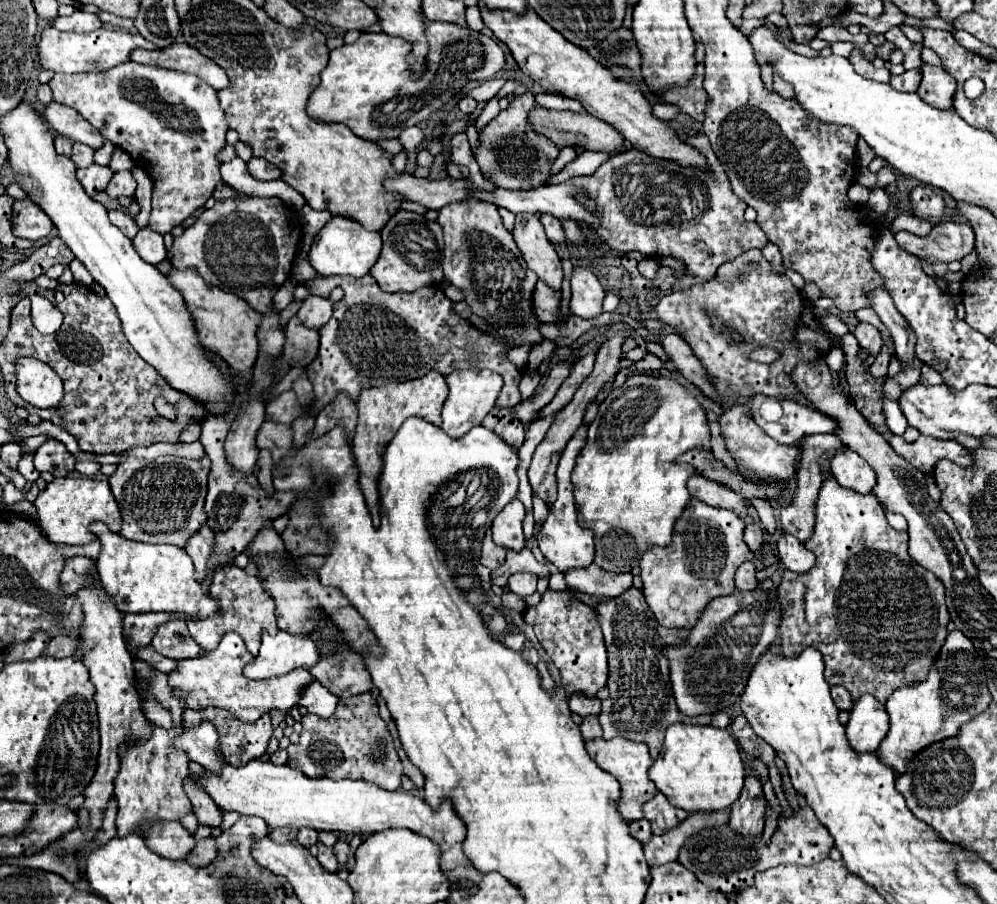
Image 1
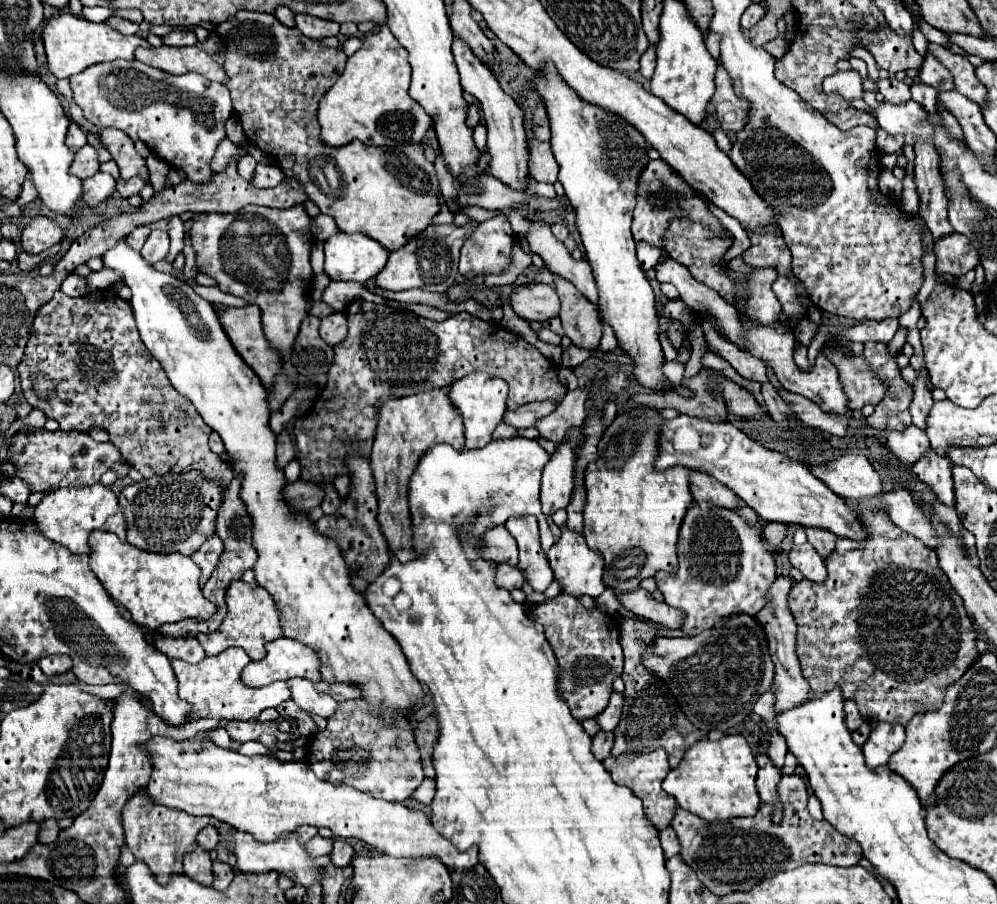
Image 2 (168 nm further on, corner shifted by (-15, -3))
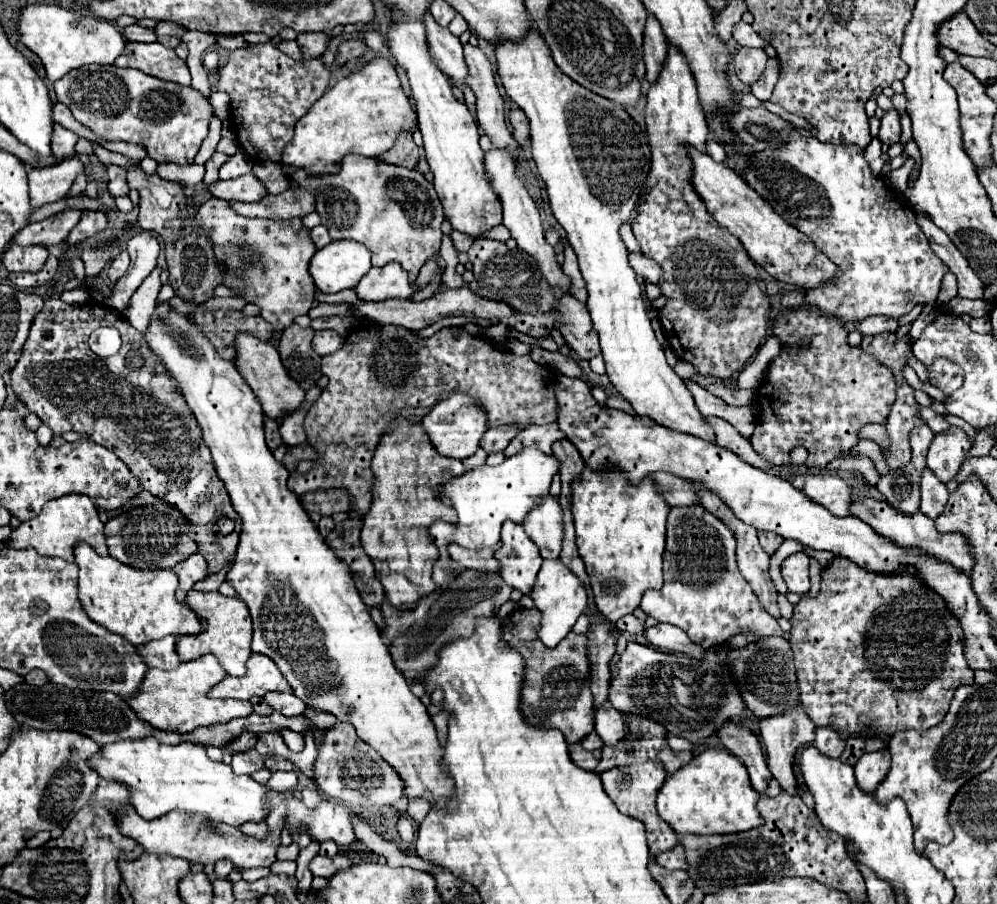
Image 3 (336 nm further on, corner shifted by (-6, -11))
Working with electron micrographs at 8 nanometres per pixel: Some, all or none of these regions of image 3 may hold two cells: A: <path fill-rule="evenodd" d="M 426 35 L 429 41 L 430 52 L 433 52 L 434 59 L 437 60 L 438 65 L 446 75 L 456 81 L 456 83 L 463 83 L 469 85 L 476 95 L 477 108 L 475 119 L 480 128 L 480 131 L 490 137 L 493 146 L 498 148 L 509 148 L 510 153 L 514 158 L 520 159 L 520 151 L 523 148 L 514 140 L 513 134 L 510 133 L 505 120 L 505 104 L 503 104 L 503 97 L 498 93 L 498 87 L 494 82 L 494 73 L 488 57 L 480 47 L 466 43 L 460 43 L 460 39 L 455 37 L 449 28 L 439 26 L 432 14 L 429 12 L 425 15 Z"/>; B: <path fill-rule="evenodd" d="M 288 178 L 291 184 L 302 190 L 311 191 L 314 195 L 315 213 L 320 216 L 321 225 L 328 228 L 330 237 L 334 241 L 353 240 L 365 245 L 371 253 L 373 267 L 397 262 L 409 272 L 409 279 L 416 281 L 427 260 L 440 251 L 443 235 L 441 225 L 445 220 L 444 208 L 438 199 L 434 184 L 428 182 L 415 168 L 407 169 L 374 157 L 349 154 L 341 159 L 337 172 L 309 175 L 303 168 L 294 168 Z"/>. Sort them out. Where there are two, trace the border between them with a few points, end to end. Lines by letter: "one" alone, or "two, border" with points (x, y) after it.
A: two, border (463, 45), (463, 59), (469, 72), (468, 84)
B: one

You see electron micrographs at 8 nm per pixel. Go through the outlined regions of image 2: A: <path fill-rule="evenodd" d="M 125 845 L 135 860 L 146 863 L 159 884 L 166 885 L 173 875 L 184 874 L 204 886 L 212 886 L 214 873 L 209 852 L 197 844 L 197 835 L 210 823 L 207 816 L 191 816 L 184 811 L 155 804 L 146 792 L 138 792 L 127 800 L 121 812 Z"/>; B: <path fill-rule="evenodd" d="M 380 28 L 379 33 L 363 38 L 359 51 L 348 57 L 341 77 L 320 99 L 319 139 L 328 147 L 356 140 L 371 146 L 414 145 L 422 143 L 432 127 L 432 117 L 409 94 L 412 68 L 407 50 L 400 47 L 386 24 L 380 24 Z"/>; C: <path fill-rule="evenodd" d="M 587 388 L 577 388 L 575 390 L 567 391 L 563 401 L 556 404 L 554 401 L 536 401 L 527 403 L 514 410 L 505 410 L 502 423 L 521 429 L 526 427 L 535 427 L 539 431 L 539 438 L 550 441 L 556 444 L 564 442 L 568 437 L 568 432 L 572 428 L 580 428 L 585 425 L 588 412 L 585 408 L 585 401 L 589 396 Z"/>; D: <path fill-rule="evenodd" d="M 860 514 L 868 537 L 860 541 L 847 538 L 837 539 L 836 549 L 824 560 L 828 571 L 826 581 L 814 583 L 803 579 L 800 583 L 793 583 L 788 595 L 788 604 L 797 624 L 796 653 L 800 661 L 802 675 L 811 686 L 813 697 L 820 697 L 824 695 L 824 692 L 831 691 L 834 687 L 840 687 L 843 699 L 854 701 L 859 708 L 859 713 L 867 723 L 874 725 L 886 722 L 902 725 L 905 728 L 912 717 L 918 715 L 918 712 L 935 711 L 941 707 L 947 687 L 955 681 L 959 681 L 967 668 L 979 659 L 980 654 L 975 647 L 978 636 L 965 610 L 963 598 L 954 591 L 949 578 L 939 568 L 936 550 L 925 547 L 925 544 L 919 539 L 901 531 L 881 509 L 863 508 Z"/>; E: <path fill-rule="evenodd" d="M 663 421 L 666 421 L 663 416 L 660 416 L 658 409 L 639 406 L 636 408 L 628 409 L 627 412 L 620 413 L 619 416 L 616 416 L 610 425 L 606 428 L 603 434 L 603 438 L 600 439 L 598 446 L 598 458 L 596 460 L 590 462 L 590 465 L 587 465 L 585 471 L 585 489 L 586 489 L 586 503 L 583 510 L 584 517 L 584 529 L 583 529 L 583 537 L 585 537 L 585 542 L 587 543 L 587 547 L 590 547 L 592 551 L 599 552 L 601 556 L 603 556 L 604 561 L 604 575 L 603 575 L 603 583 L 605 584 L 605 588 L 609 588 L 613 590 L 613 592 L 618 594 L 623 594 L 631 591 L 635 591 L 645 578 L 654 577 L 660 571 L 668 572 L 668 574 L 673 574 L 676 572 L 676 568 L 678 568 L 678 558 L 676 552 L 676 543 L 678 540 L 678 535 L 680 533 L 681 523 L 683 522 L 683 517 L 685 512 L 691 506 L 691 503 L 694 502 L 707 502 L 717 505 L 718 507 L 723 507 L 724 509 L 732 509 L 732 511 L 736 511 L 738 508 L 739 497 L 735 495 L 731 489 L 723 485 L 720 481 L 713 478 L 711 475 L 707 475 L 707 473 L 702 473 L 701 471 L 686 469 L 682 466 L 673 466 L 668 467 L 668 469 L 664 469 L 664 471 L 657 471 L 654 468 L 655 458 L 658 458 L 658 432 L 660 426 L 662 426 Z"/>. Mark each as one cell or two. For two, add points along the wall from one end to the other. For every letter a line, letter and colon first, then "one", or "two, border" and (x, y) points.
A: two, border (197, 845), (182, 859), (181, 866), (184, 873)
B: one
C: two, border (556, 404), (554, 409), (542, 416), (534, 426)
D: one
E: two, border (689, 469), (688, 489), (693, 502)

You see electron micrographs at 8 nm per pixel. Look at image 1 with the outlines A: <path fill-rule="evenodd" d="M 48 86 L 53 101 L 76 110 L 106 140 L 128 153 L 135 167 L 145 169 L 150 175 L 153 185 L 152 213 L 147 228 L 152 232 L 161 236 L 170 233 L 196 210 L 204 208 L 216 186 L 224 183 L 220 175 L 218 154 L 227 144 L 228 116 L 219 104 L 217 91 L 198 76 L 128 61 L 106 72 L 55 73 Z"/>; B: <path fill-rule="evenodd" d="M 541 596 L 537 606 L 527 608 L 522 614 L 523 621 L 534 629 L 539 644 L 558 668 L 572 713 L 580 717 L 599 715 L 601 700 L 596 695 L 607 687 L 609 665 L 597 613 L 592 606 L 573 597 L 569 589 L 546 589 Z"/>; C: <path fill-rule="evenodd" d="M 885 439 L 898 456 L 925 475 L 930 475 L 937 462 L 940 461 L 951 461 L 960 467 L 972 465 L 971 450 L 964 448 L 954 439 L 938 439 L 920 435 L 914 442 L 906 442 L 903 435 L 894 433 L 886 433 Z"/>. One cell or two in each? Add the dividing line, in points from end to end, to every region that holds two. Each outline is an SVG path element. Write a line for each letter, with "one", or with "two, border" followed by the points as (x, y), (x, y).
A: one
B: two, border (568, 696), (571, 693), (581, 692), (595, 697)
C: one

